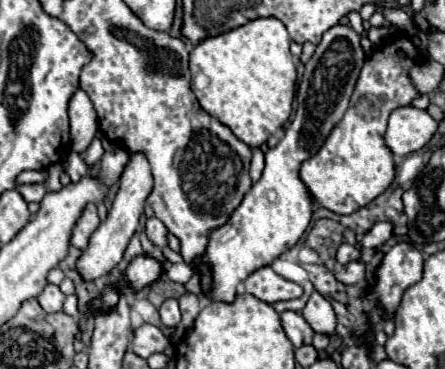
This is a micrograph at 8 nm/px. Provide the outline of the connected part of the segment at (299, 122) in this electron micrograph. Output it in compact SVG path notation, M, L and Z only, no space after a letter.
M337 23L323 35L313 57L305 63L305 73L297 87L299 107L283 139L277 143L277 147L265 153L265 169L261 179L243 197L231 219L211 233L207 253L203 257L203 261L213 265L211 299L231 303L235 299L237 285L245 281L251 271L271 265L273 259L291 249L311 223L313 199L307 185L299 177L299 167L323 147L331 129L343 119L349 107L351 93L365 63L365 53L359 41L361 37L351 25Z

